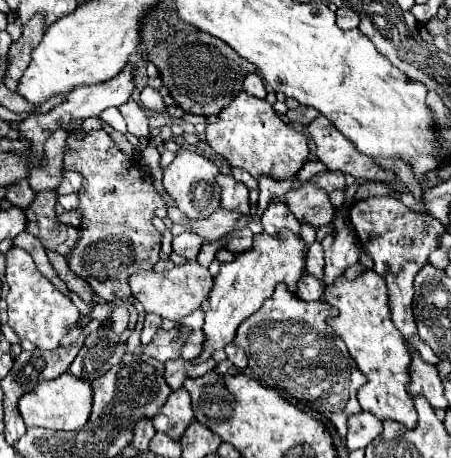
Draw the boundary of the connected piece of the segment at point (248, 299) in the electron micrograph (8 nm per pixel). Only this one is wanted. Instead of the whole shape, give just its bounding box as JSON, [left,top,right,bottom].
[196,229,306,361]

